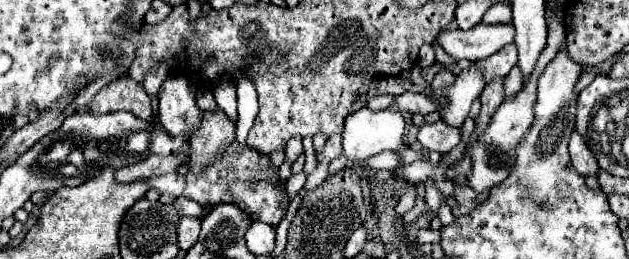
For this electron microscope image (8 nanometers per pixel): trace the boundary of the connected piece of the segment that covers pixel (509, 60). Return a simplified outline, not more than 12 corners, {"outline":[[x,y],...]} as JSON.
{"outline":[[505,45],[477,61],[487,83],[503,79],[517,63],[517,47]]}

